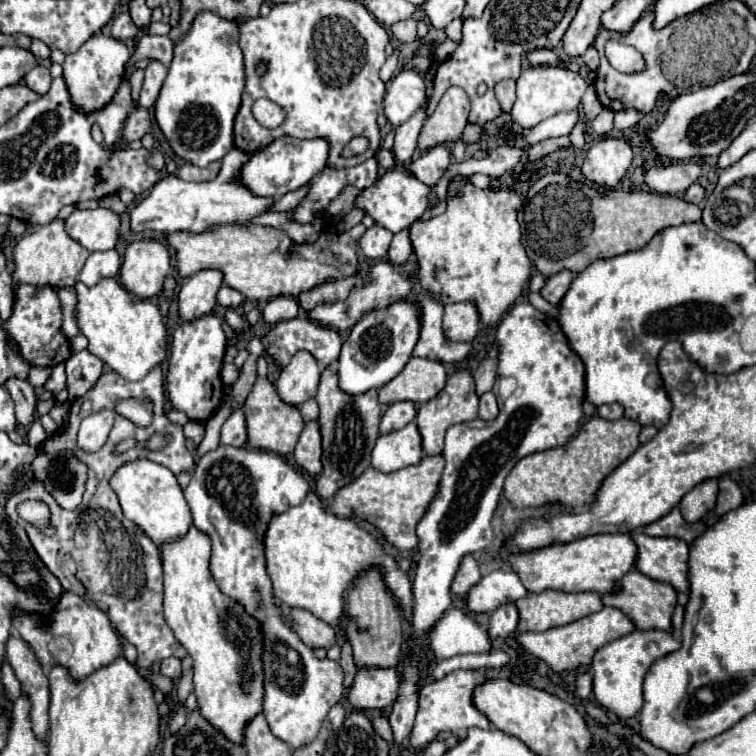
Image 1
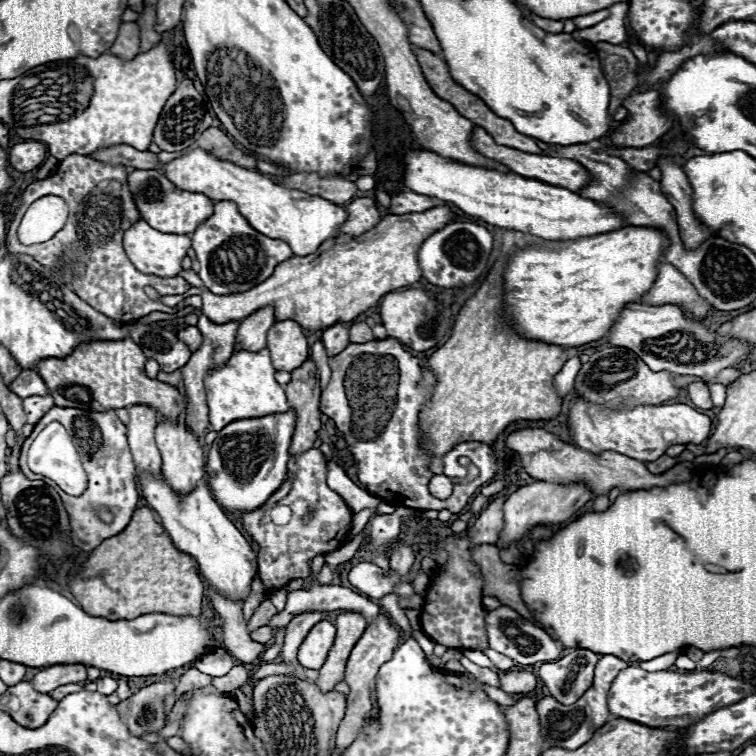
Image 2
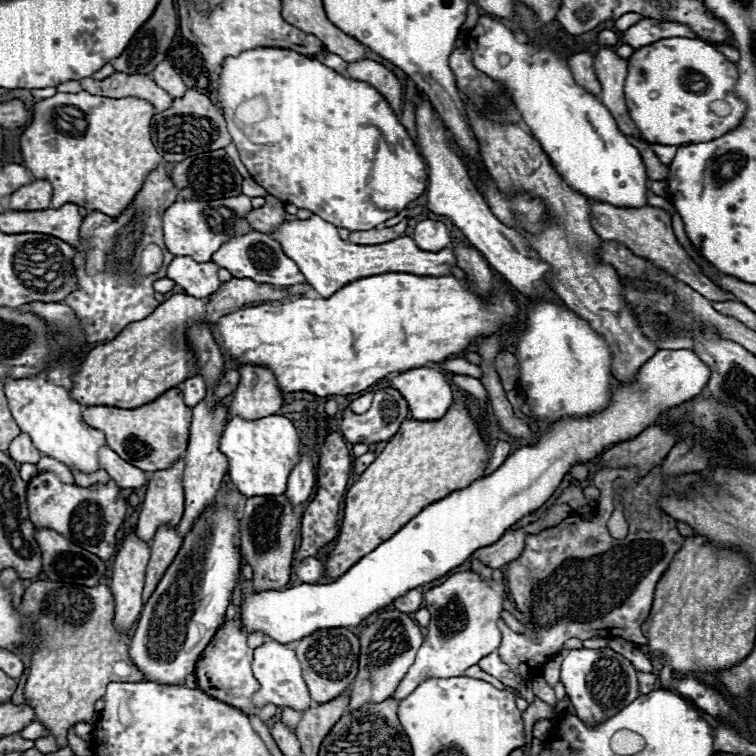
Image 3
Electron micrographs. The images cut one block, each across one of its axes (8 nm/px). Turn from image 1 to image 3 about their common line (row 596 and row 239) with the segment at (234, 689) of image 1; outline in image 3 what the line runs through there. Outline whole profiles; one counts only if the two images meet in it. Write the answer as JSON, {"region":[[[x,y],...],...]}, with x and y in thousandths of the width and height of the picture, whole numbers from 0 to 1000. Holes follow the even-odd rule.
{"region":[[[325,257],[280,267],[235,265],[217,280],[217,323],[230,339],[251,339],[259,347],[275,347],[280,336],[307,312],[333,307],[333,299],[325,294],[325,283],[331,278],[333,270]]]}

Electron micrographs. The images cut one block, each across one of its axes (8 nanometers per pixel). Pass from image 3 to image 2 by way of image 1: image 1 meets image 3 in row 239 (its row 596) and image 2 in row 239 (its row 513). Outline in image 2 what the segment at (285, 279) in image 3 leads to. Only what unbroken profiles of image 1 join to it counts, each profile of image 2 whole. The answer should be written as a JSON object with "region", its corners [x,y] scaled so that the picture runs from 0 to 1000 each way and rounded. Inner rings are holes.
{"region":[[[286,267],[283,270],[283,283],[265,296],[257,310],[254,310],[254,328],[265,344],[265,360],[262,365],[267,368],[270,378],[283,386],[283,389],[315,389],[325,386],[333,378],[341,378],[352,368],[360,365],[362,354],[386,341],[386,331],[376,317],[362,317],[354,315],[344,307],[339,307],[333,299],[328,299],[328,291],[317,283],[315,272],[310,267]],[[278,341],[286,341],[294,352],[294,362],[286,365],[278,349]]]}

